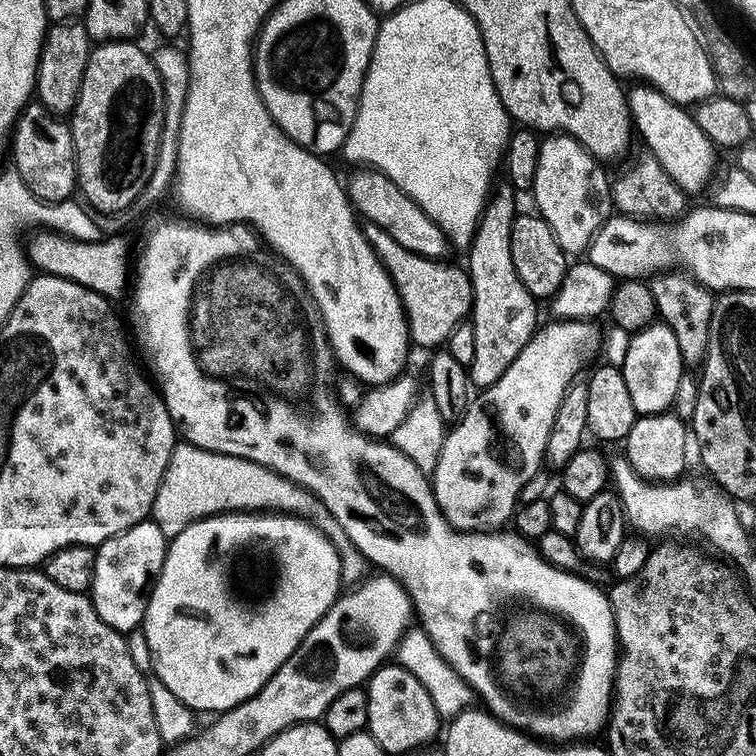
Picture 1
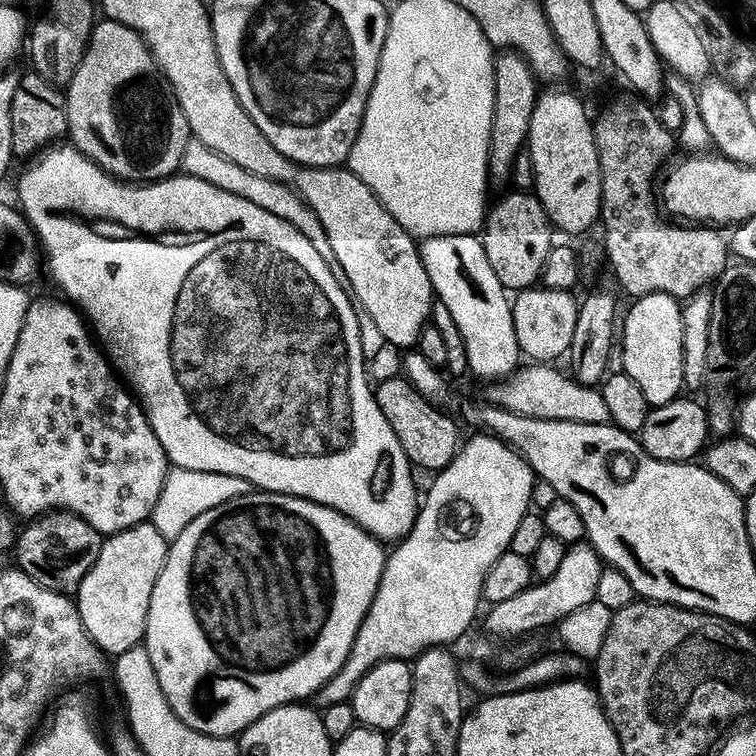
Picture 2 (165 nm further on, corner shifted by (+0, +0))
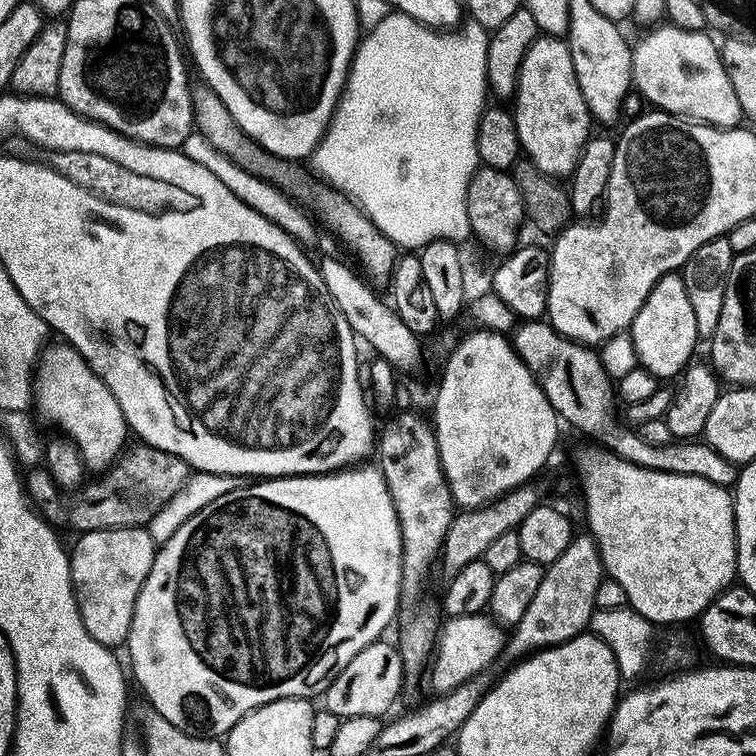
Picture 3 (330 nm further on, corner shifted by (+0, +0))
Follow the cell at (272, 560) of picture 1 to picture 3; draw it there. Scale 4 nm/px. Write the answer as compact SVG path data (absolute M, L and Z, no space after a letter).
M349 466L338 472L325 472L322 476L277 476L275 478L264 478L259 482L252 482L247 486L235 488L230 494L222 494L222 498L214 498L214 502L210 502L210 506L202 506L202 510L198 510L198 514L194 514L194 518L190 518L186 522L182 522L182 526L178 526L178 530L170 537L165 544L159 545L154 562L150 566L150 574L146 578L146 582L142 586L142 590L136 599L134 606L134 618L130 626L130 634L126 641L126 649L128 648L128 656L132 659L132 668L130 664L130 672L136 675L136 684L144 691L144 696L149 700L151 711L161 715L166 722L170 722L173 726L180 728L185 734L195 734L200 738L224 738L227 737L228 731L243 716L250 714L250 710L254 710L263 704L269 704L275 700L282 698L316 698L323 694L328 687L334 682L334 678L345 666L355 658L366 646L373 644L375 640L381 639L385 635L384 631L388 628L388 623L392 619L395 621L396 607L402 603L400 594L400 579L402 578L402 534L400 533L400 523L398 522L398 514L394 510L394 502L388 493L388 487L384 481L384 474L379 467L364 468L368 466Z

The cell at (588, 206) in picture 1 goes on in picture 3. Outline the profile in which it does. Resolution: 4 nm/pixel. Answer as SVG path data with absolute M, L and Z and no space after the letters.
M541 35L526 50L514 97L517 137L523 155L538 170L555 178L571 177L584 144L590 139L588 127L594 124L579 90L571 52L563 39Z

